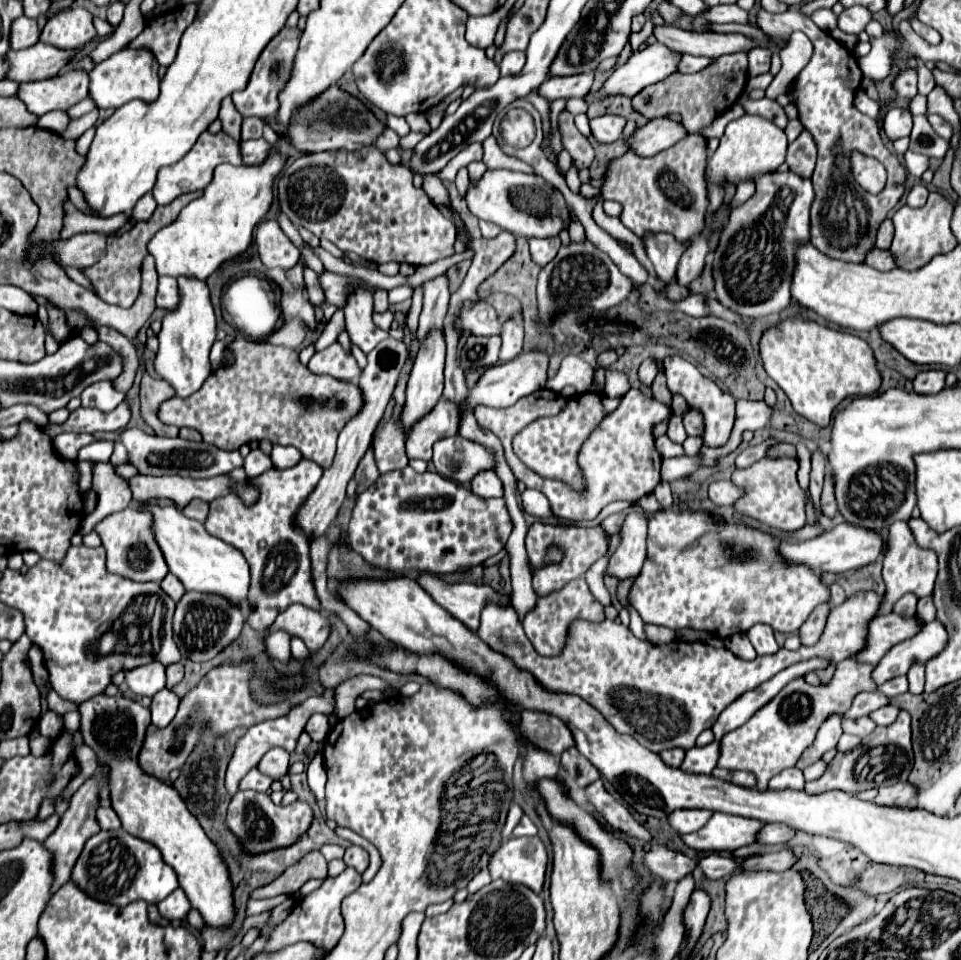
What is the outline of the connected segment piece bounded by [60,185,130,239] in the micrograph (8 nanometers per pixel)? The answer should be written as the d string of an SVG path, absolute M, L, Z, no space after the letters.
M74 185L68 187L68 197L64 199L64 205L62 205L64 225L60 231L60 239L68 239L68 237L76 235L78 231L112 231L112 229L116 231L129 221L130 215L127 213L119 213L114 217L108 217L108 219L96 219L96 217L77 209L70 197L78 197L78 189Z

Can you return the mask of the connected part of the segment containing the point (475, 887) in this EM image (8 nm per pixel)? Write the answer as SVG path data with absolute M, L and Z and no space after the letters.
M488 868L482 869L470 880L467 885L469 894L474 894L492 881Z

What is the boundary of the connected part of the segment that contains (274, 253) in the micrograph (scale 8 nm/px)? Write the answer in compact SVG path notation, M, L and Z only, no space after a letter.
M264 219L264 223L260 223L260 227L256 227L254 243L256 243L258 257L266 269L280 267L280 269L288 271L300 259L300 251L282 233L282 229L278 227L278 223L274 219Z

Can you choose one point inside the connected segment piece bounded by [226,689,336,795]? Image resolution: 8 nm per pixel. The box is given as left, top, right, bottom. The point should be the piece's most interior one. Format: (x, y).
(285, 731)

